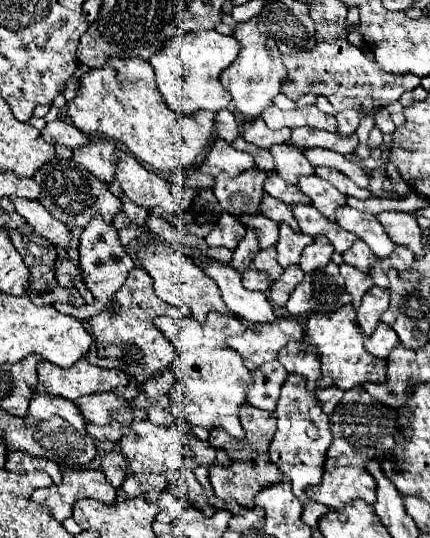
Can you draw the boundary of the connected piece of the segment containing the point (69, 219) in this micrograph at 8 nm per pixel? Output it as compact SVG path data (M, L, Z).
M54 157L48 163L44 163L32 175L32 179L36 179L36 183L42 189L38 201L56 219L60 219L68 229L86 227L86 223L88 223L88 219L92 219L92 215L102 215L102 219L110 223L112 217L122 209L120 199L108 191L108 185L104 181L96 179L84 167L80 167L74 159L58 159L58 157Z

